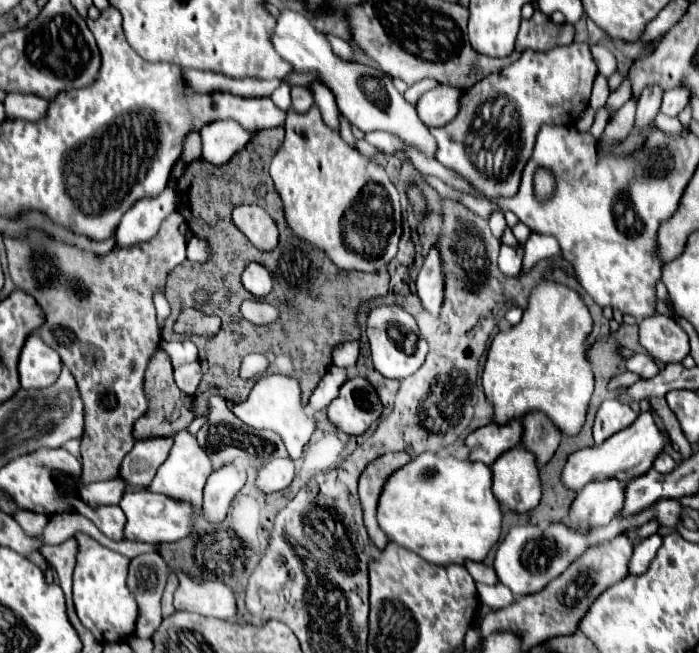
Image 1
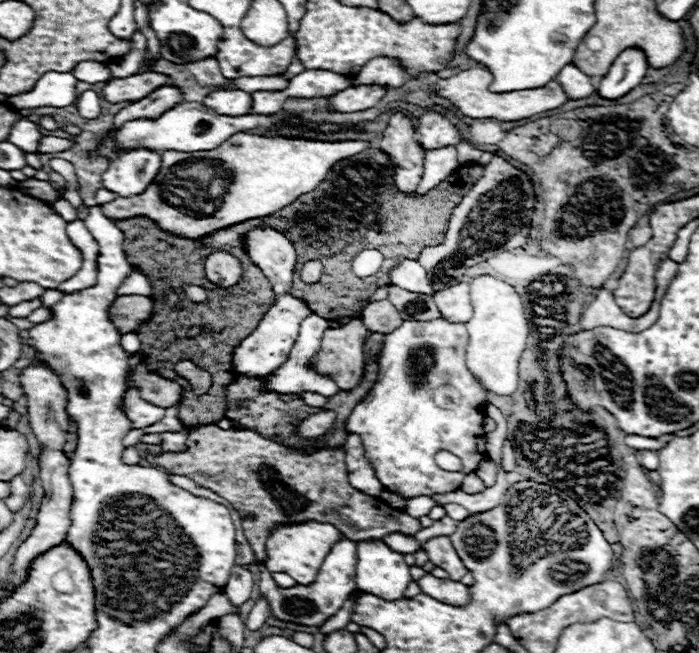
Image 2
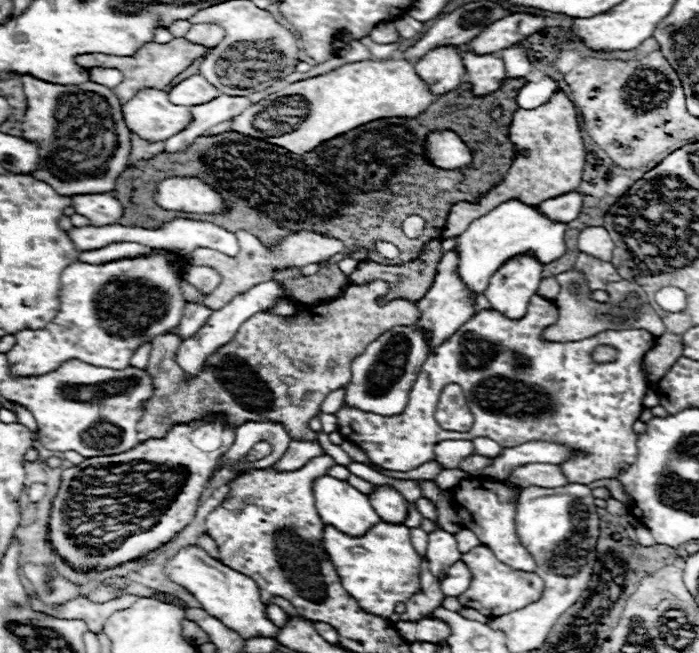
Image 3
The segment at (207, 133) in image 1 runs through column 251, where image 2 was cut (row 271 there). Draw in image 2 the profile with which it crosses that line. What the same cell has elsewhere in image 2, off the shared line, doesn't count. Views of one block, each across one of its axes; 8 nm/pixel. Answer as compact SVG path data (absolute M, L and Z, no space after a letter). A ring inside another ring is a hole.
M132 270L128 274L128 278L124 278L124 284L120 284L118 292L120 294L130 294L130 296L148 296L148 298L154 296L150 280L138 270Z

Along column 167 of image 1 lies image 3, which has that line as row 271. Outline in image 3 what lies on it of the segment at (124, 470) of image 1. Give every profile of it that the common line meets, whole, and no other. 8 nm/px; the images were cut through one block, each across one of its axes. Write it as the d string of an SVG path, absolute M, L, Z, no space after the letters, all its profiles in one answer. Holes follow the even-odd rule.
M454 248L454 250L444 252L444 256L438 264L438 274L434 278L432 288L424 294L424 298L418 300L418 308L422 312L422 318L416 324L422 326L422 328L432 330L432 352L438 344L448 340L448 336L452 336L452 332L456 332L460 328L460 324L464 324L464 320L468 320L474 314L472 292L460 280L462 278L458 276L458 250Z

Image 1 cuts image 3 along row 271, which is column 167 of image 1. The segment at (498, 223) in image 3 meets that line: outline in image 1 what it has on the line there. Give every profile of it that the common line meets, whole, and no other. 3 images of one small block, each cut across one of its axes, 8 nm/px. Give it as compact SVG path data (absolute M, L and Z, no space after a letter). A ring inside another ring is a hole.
M184 430L174 436L174 446L170 450L170 456L158 468L152 484L146 490L166 494L168 498L174 498L178 502L188 502L192 508L192 520L196 520L198 508L202 506L202 488L204 488L204 482L210 472L212 472L212 464L208 460L208 454L198 446L196 438L192 434L188 434L188 430Z

